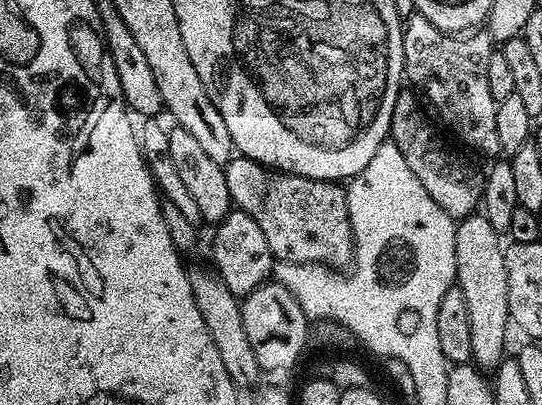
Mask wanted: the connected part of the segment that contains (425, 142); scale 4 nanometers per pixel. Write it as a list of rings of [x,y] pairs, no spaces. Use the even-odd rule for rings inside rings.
[[[402,90],[395,98],[395,110],[391,114],[389,136],[399,146],[403,158],[407,158],[407,166],[411,166],[411,174],[423,182],[423,190],[443,206],[448,216],[464,218],[478,211],[483,191],[483,176],[469,164],[464,164],[457,156],[452,156],[439,141],[433,137],[433,128],[425,121],[423,113],[417,109],[419,100],[412,91]]]

